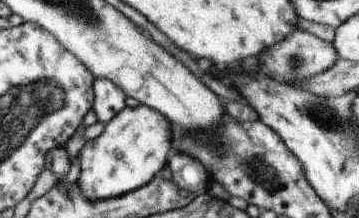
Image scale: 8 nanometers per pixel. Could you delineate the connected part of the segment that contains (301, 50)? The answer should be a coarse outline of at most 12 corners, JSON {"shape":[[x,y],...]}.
{"shape":[[294,30],[258,54],[277,82],[295,86],[339,59],[331,42]]}

